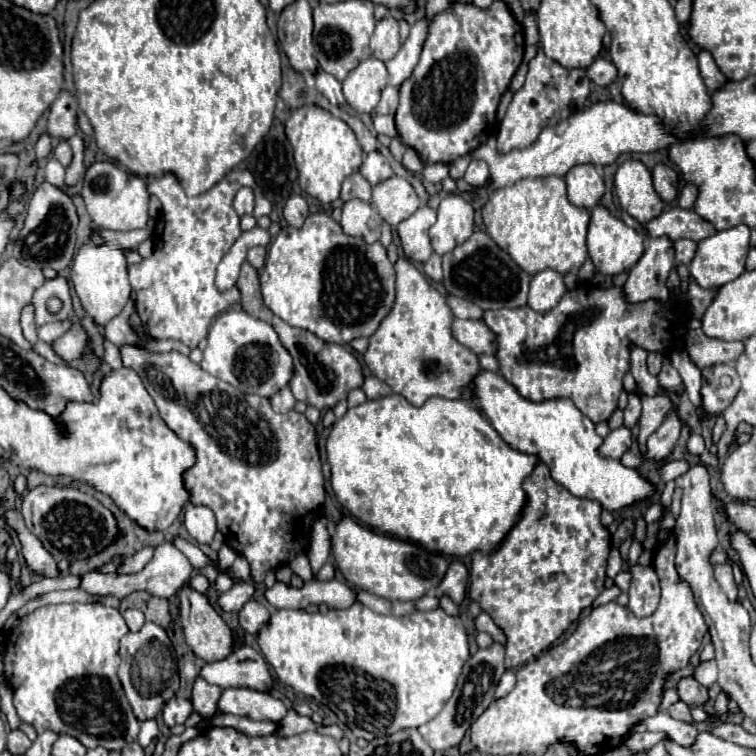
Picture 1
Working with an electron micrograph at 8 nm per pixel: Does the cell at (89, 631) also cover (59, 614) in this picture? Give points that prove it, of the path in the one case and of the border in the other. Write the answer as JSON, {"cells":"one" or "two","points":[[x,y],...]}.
{"cells":"one","points":[[87,628]]}

